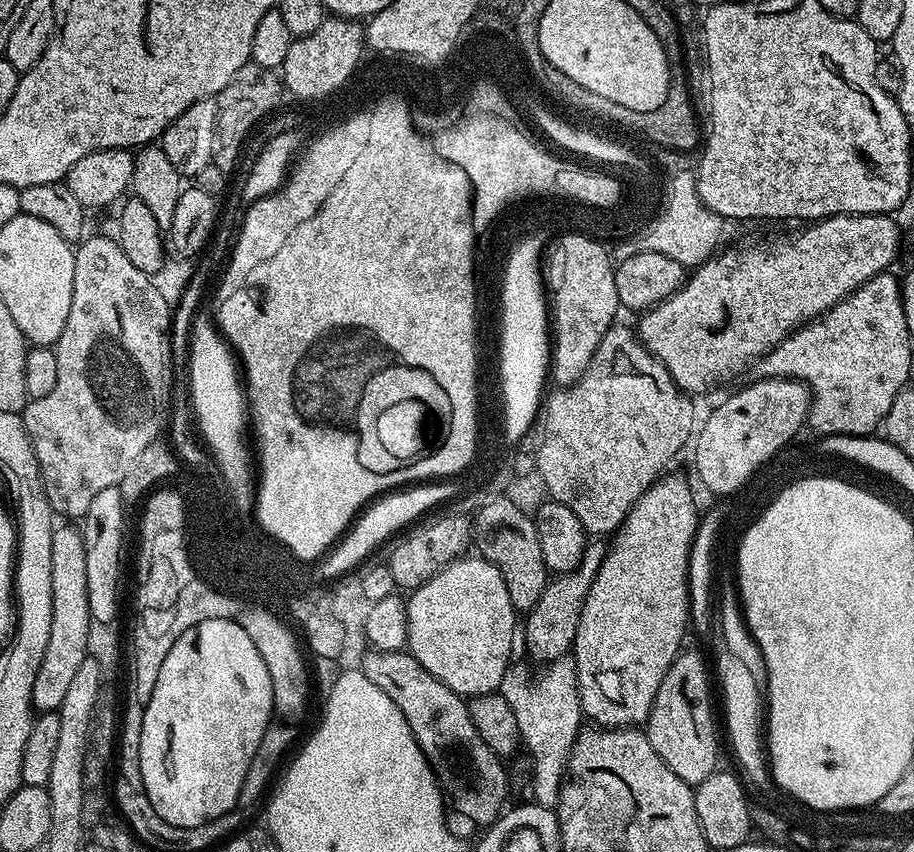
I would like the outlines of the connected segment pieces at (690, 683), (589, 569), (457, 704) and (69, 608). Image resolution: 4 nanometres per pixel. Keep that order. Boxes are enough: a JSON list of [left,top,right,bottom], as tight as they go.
[[646,651,717,786],[522,543,605,662],[362,651,508,826],[31,527,92,712]]

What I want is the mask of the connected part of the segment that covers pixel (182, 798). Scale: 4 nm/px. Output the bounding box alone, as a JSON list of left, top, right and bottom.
[140,617,274,827]

